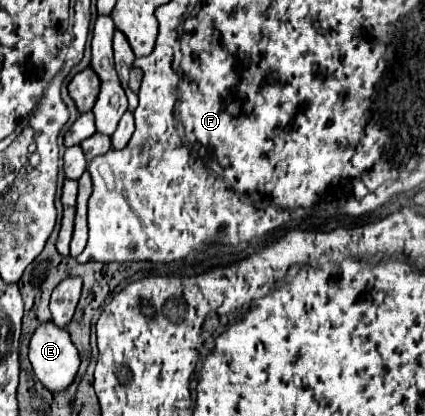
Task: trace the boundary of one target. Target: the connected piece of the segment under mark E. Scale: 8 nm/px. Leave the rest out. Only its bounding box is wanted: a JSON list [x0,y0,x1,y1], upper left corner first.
[30,321,78,389]

